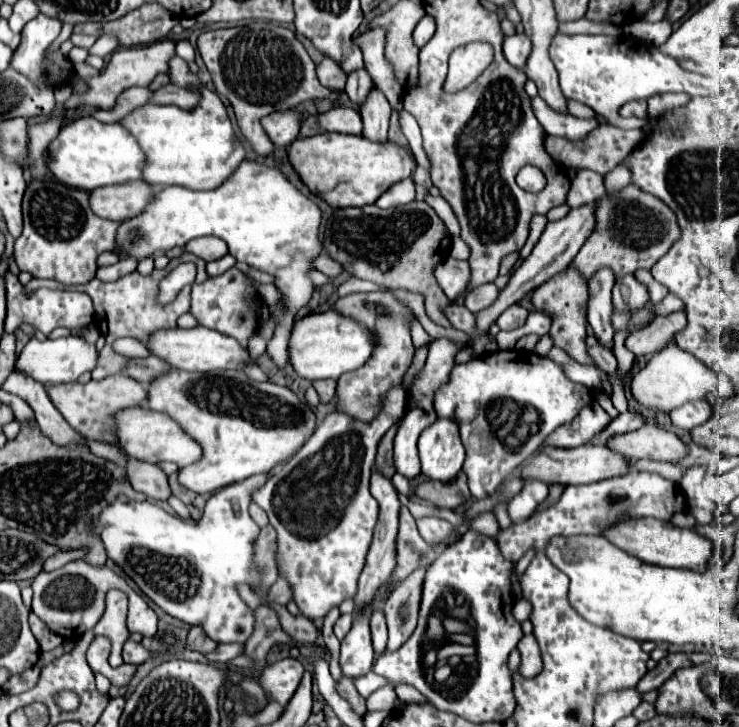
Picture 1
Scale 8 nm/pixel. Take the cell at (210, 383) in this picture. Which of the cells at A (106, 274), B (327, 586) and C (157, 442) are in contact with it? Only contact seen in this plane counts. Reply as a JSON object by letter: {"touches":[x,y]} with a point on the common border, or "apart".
{"A":"apart","B":{"touches":[297,450]},"C":{"touches":[183,429]}}

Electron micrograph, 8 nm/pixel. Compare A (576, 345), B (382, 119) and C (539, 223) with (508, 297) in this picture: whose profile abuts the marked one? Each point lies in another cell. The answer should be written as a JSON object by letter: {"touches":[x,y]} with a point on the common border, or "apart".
{"A":{"touches":[548,279]},"B":"apart","C":{"touches":[537,240]}}

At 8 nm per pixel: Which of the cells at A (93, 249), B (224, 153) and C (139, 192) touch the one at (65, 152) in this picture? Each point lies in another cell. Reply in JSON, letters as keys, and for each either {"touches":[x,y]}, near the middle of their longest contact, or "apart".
{"A":{"touches":[70,186]},"B":{"touches":[138,144]},"C":{"touches":[115,184]}}

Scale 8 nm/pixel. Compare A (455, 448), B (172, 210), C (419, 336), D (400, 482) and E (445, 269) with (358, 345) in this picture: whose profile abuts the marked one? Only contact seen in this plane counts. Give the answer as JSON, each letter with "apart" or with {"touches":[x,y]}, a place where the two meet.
{"A":"apart","B":{"touches":[289,340]},"C":"apart","D":"apart","E":"apart"}

